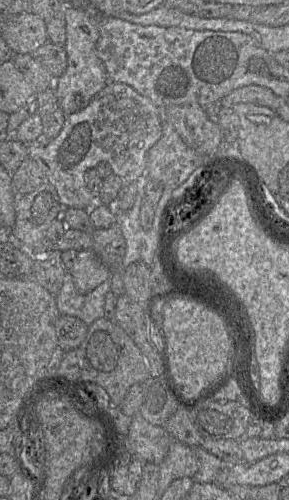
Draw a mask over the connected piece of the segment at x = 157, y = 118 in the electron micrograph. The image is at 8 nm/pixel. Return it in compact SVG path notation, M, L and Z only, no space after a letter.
M108 82L107 85L78 112L66 116L60 133L46 146L27 145L28 157L36 161L45 174L45 181L52 184L63 208L90 209L96 203L86 185L85 174L101 162L107 162L113 174L122 178L124 183L144 180L148 151L162 136L163 111L127 84Z

